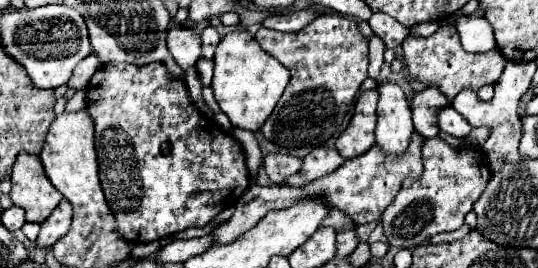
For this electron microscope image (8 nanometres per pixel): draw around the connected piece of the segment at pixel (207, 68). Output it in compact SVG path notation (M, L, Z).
M200 57L200 59L196 61L196 65L194 65L194 67L196 67L196 71L198 71L198 77L200 77L200 75L209 75L209 85L210 85L214 70L213 60L208 61L208 59Z

